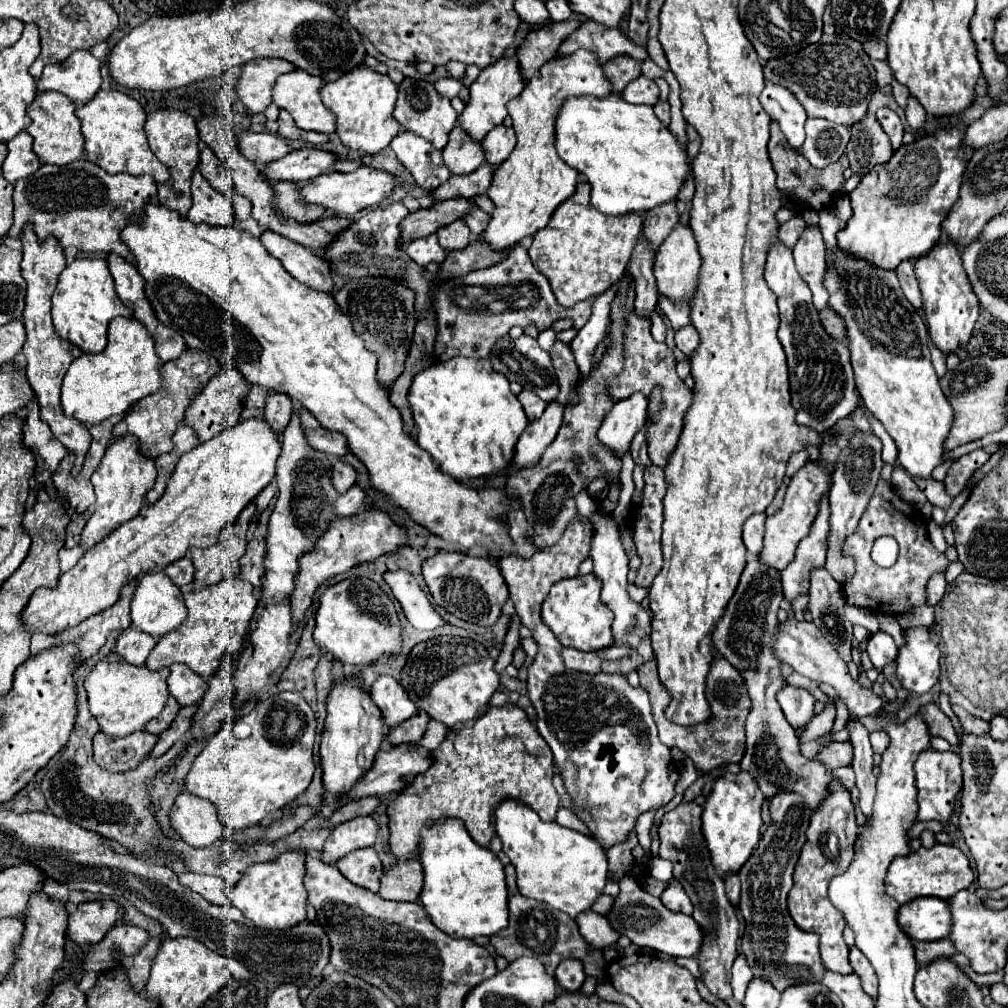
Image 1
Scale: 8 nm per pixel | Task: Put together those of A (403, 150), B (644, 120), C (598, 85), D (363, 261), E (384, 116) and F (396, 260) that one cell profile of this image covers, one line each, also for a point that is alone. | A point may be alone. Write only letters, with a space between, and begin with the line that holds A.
A
B
C
D F
E

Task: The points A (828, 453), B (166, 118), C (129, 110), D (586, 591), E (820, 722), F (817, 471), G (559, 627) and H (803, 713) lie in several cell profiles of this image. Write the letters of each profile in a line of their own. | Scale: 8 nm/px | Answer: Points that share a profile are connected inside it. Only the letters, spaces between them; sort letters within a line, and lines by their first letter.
A F
B
C
D G
E
H

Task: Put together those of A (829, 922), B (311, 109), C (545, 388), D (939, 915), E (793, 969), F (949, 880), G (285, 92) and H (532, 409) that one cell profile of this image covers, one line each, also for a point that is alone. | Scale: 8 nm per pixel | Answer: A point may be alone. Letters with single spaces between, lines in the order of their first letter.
A
B G
C
D
E
F
H

